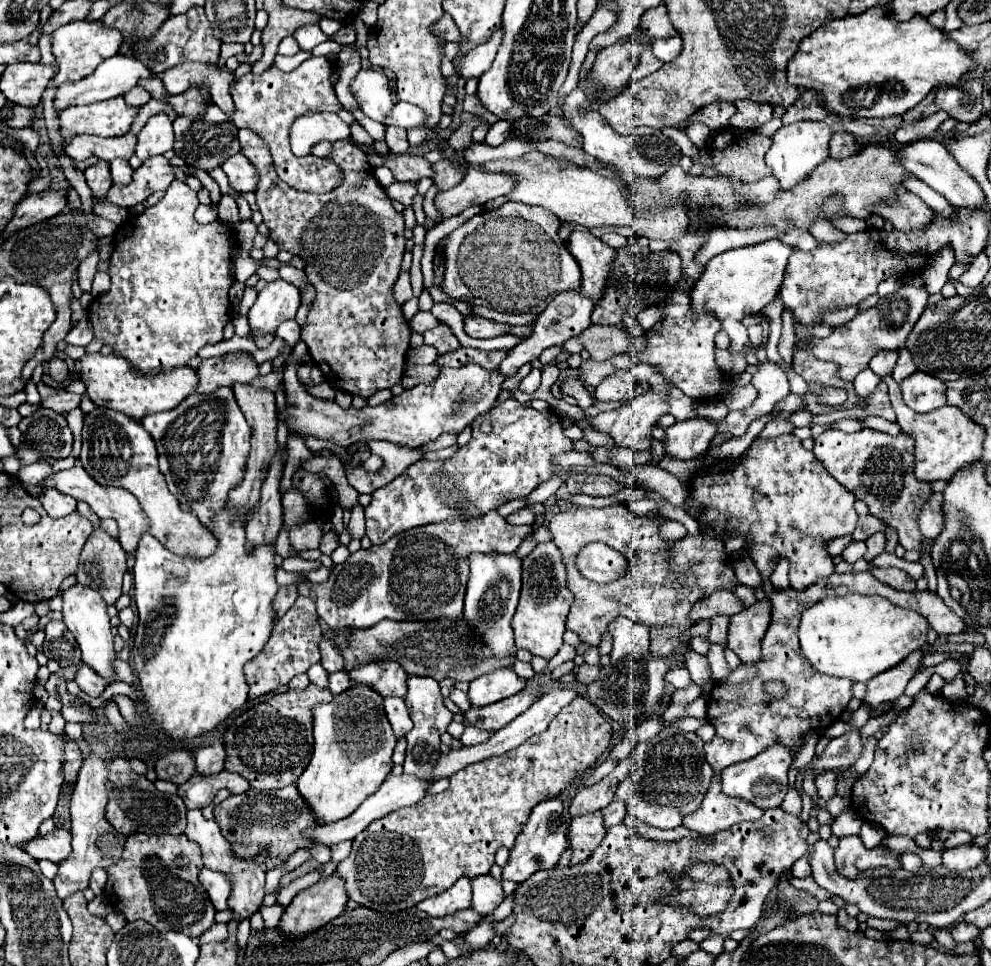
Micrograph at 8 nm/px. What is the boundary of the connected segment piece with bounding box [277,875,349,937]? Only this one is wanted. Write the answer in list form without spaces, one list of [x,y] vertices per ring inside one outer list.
[[[331,875],[301,891],[283,911],[277,929],[281,929],[285,937],[305,937],[305,933],[313,933],[339,917],[347,907],[347,899],[345,883],[337,875]]]

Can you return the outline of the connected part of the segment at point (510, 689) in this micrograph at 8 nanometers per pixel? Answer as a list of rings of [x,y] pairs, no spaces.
[[[505,667],[471,681],[467,695],[469,695],[471,707],[485,707],[519,693],[523,687],[525,687],[525,681],[521,681],[511,667]]]

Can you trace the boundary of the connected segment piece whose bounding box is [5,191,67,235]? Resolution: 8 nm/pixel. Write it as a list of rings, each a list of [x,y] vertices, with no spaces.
[[[65,191],[33,193],[17,205],[15,217],[9,221],[5,235],[11,235],[19,229],[25,229],[33,223],[41,223],[41,221],[61,213],[65,207],[67,207],[67,193]]]

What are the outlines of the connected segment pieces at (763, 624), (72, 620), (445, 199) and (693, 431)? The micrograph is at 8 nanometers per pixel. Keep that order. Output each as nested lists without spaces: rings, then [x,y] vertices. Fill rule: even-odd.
[[[759,601],[741,613],[729,619],[729,649],[741,659],[745,665],[755,665],[761,661],[761,641],[771,623],[771,603]]]
[[[79,587],[77,593],[63,593],[61,597],[63,597],[63,623],[75,635],[83,651],[83,663],[93,667],[103,679],[111,683],[113,681],[111,663],[113,659],[117,659],[117,655],[113,649],[113,633],[107,615],[107,603],[101,601],[101,595],[89,587]]]
[[[471,165],[465,179],[453,189],[439,191],[433,205],[439,211],[441,219],[461,215],[471,205],[483,205],[489,199],[501,197],[513,189],[515,181],[505,173],[481,171],[479,165]]]
[[[687,419],[665,429],[665,455],[673,459],[695,459],[699,453],[705,453],[711,445],[713,435],[717,433],[715,425],[709,419]]]

